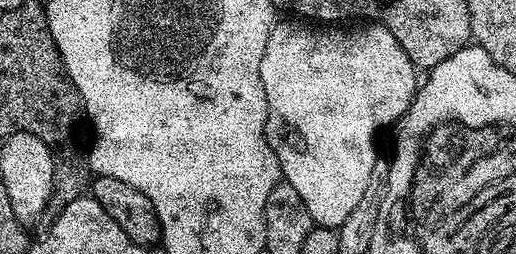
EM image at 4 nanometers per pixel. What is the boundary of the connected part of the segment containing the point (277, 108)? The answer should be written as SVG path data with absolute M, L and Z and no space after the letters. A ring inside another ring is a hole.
M290 17L283 19L286 19L283 23L282 20L275 22L272 33L268 33L268 45L264 45L264 61L260 61L260 81L264 85L264 97L268 101L266 135L271 149L278 158L282 179L288 185L292 185L292 189L296 189L296 193L300 193L300 201L304 201L315 224L336 229L345 221L348 213L352 213L352 209L359 203L360 197L364 197L364 189L367 188L372 167L380 158L380 152L374 142L377 141L382 127L388 126L387 128L389 128L391 125L397 124L398 120L402 118L402 114L410 108L410 102L414 100L414 92L420 86L420 75L413 61L408 57L408 53L404 53L400 41L396 41L396 37L392 37L392 33L381 23L370 21L354 28L350 27L354 25L319 25L314 21L295 21Z

